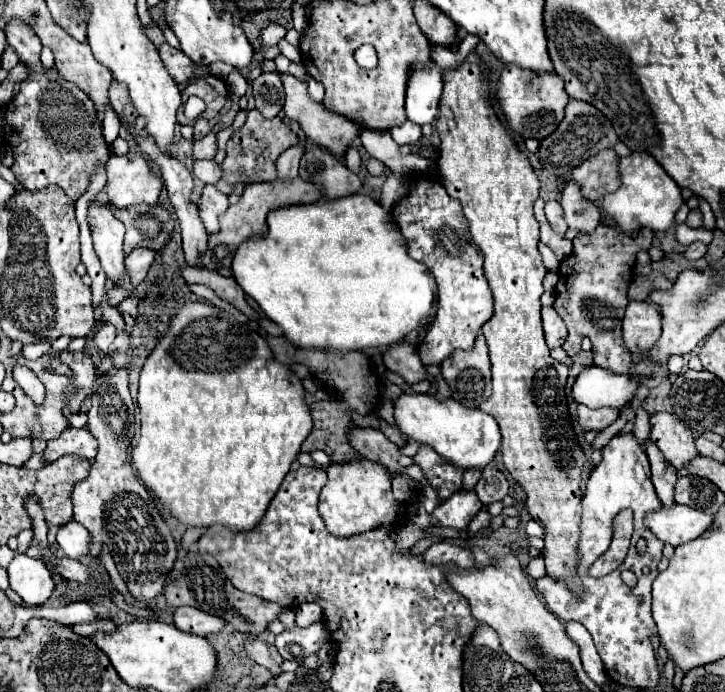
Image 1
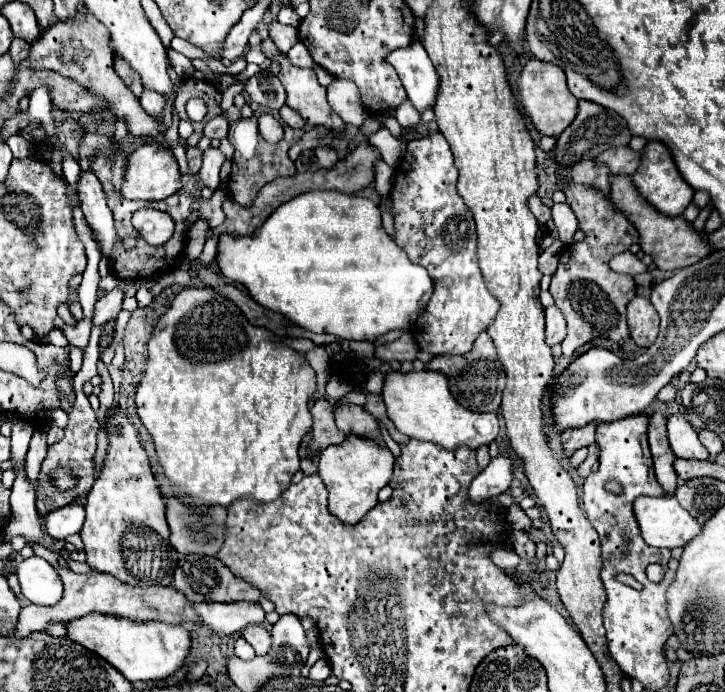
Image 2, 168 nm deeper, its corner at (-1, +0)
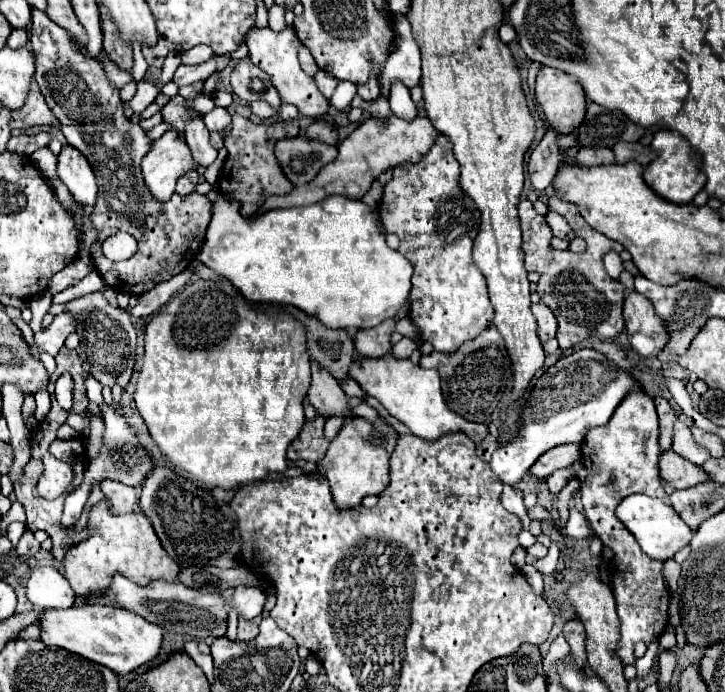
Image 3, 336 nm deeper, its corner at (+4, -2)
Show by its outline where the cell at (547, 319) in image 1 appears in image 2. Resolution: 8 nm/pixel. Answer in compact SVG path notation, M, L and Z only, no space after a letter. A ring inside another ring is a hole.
M547 306L547 308L545 308L545 320L547 320L547 324L545 324L547 344L549 344L549 346L555 346L555 344L563 342L567 326L565 326L565 320L563 320L563 314L559 312L559 308Z

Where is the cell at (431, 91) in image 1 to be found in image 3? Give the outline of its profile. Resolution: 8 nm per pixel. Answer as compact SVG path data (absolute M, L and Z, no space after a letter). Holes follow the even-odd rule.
M398 14L394 16L396 32L400 36L400 42L394 52L390 52L386 64L384 64L384 74L382 82L390 84L394 80L404 82L408 88L414 88L420 84L420 48L412 36L410 22L406 16Z

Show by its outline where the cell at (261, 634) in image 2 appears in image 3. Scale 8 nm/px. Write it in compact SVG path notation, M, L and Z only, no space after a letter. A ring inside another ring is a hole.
M240 620L238 622L238 640L254 640L258 636L258 624L256 622L246 622Z

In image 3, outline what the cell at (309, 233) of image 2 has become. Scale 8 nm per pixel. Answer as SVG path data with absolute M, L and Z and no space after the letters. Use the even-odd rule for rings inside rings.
M330 196L310 206L270 210L256 220L240 216L240 202L220 198L214 204L212 222L198 258L216 274L228 278L250 302L290 304L316 316L332 330L364 330L394 318L408 302L408 294L412 290L410 278L414 268L398 250L386 246L385 236L378 210L370 208L362 200L346 196Z

